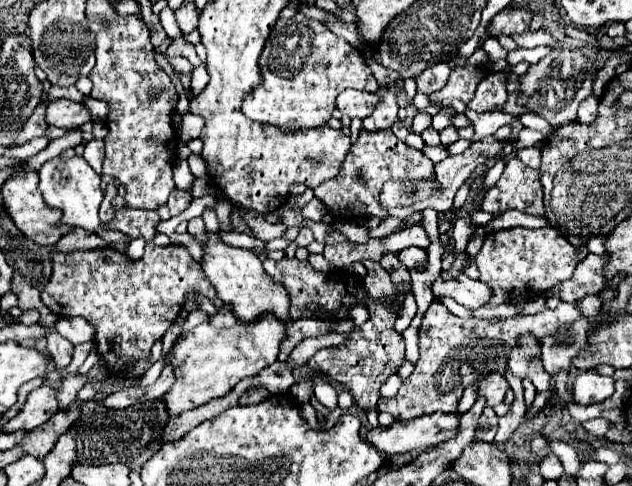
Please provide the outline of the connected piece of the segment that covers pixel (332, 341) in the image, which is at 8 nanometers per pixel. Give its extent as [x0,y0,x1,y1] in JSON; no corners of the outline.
[289,334,346,369]

